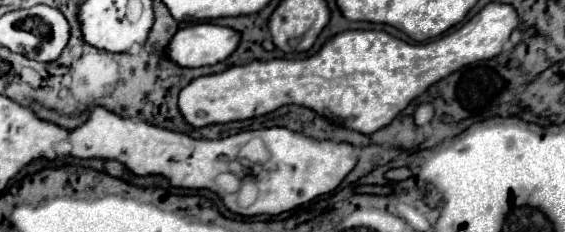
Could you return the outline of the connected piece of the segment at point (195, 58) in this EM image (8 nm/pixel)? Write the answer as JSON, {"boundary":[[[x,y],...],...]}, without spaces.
{"boundary":[[[197,23],[179,29],[167,43],[163,57],[179,67],[203,67],[227,59],[237,45],[237,31],[213,23]]]}

